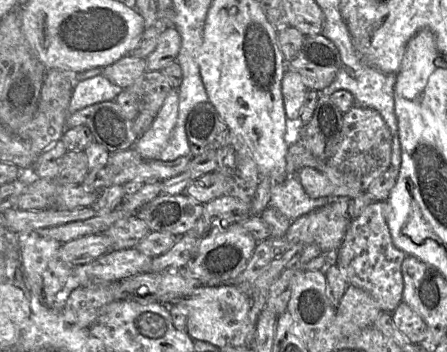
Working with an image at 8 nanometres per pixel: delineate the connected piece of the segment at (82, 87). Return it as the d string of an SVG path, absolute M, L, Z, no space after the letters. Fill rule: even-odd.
M102 74L75 82L69 103L68 116L95 103L113 101L121 91L121 87L112 84Z

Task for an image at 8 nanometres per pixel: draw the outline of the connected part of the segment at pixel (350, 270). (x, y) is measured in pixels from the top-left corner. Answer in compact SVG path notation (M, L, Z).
M372 202L351 221L345 238L336 252L336 264L347 281L367 292L383 311L392 313L402 302L401 265L406 254L396 248L386 220L386 202Z

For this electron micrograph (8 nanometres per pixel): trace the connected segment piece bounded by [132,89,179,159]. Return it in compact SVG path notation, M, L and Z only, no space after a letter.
M171 89L151 127L137 139L132 147L143 158L157 159L159 153L167 146L177 120L178 106L178 89Z

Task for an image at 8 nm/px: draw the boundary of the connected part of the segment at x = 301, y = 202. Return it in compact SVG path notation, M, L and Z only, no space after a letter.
M298 173L282 183L273 183L269 205L277 208L291 223L299 217L326 205L331 199L309 197L301 185Z

